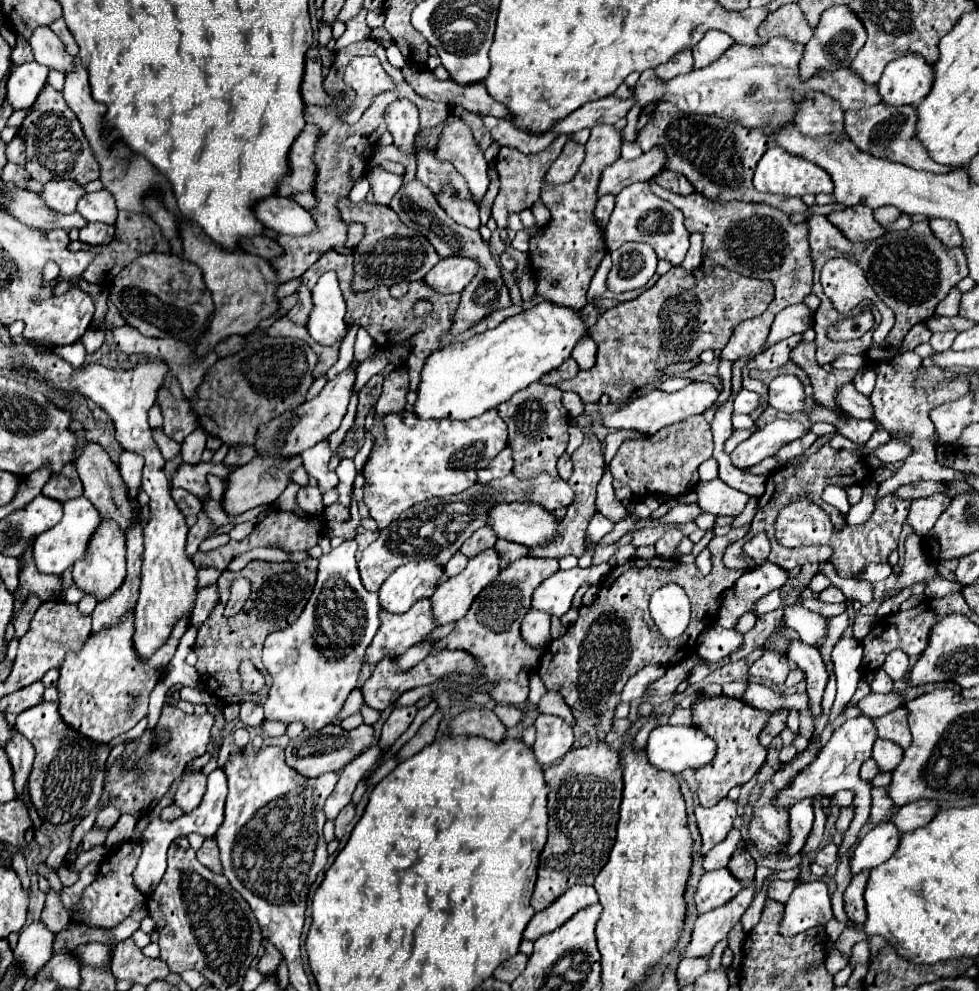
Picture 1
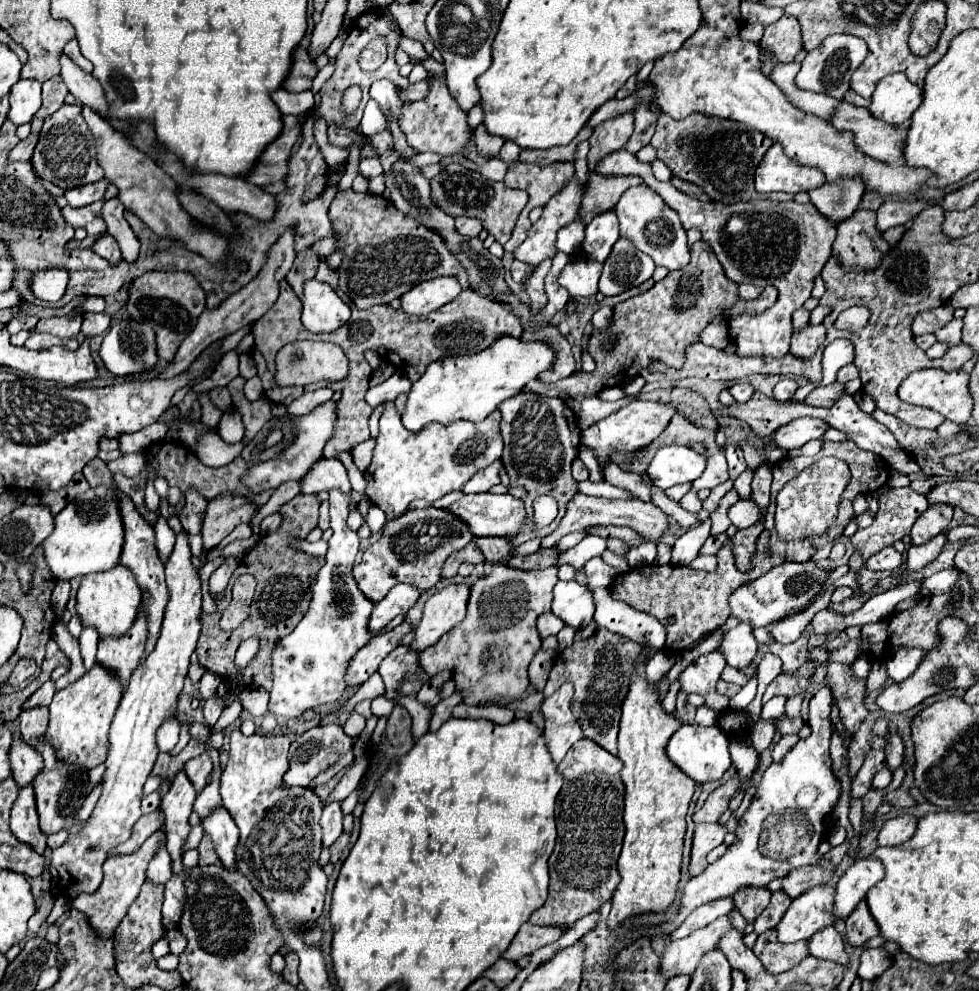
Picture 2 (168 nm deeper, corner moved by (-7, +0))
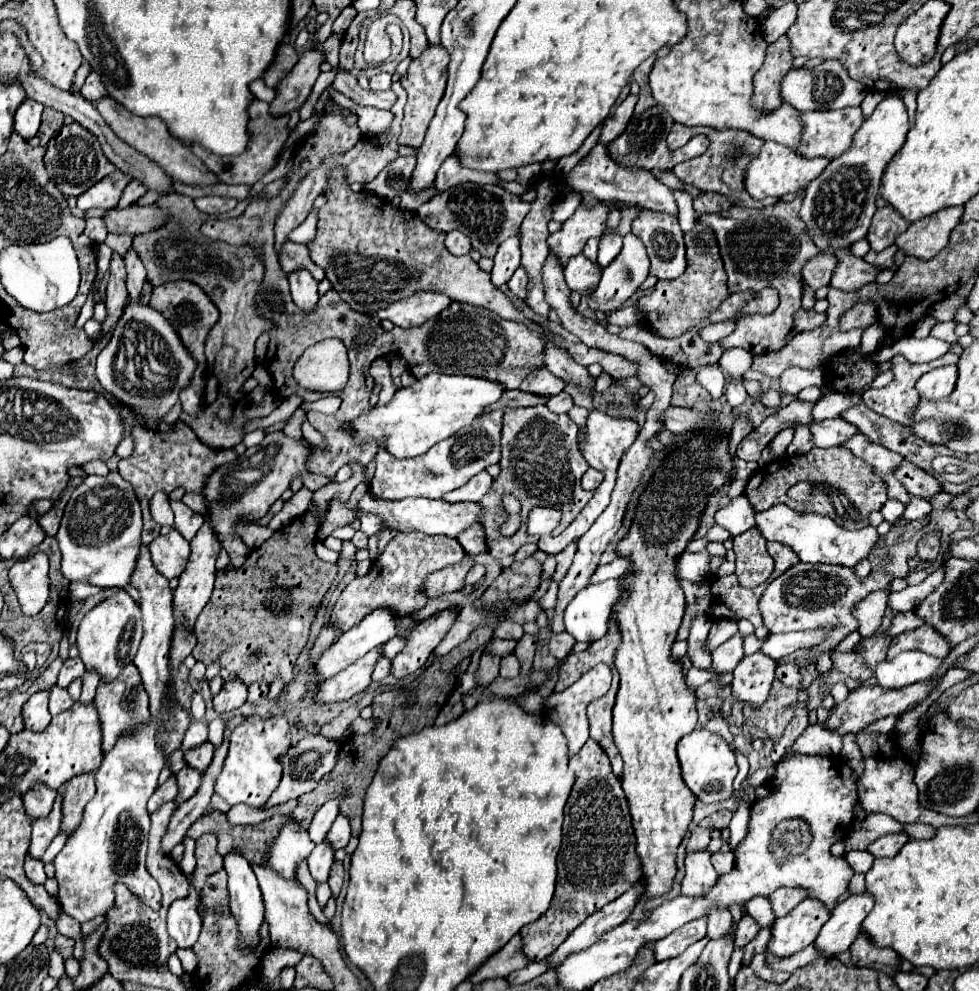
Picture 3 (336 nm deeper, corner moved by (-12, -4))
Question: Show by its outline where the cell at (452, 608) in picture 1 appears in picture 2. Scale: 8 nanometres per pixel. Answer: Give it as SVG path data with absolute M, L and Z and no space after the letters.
M463 582L463 584L449 584L443 590L435 592L423 610L423 620L421 624L415 628L415 642L411 644L411 648L415 650L425 650L429 644L435 644L445 632L449 632L451 628L455 628L461 620L465 620L467 616L467 602L469 602L469 594L471 594L471 584Z

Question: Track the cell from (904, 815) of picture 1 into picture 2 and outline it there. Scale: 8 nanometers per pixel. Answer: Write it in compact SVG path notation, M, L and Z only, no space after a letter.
M903 814L897 818L891 818L883 824L879 832L879 846L897 846L905 840L909 840L917 830L917 818L911 814Z

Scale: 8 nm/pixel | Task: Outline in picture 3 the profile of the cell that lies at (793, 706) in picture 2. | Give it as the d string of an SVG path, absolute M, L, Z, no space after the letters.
M794 662L778 663L775 676L786 686L800 686L800 672Z

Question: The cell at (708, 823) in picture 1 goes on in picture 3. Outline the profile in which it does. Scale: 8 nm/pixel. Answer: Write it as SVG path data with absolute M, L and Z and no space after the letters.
M700 850L700 852L690 852L686 856L686 874L682 880L680 894L682 896L706 896L710 888L716 884L718 874L710 864L710 854Z

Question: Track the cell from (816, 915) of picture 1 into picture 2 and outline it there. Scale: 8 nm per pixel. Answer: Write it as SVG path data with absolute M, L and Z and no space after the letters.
M821 884L815 886L801 896L797 896L791 904L791 908L781 918L777 932L779 942L799 942L809 940L815 932L833 926L835 906L835 888Z

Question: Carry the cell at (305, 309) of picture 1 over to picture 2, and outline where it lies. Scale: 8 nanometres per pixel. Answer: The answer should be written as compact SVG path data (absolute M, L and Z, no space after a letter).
M313 250L297 254L295 264L287 274L287 282L291 284L291 288L295 290L295 294L299 298L303 298L303 282L307 282L307 280L311 280L315 276L317 262L319 262L319 256Z

